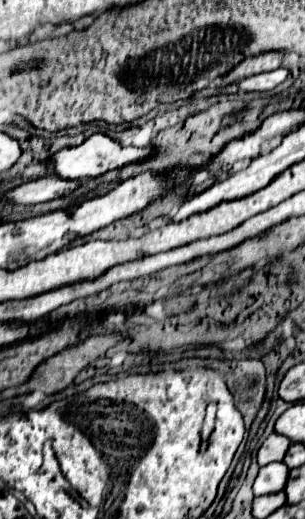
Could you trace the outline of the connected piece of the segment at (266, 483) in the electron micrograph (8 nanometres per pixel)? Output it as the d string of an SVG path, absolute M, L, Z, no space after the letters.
M274 462L274 464L266 464L260 468L260 474L254 482L254 494L256 496L266 496L266 494L274 494L284 490L286 486L286 476L288 476L288 468L284 462Z

